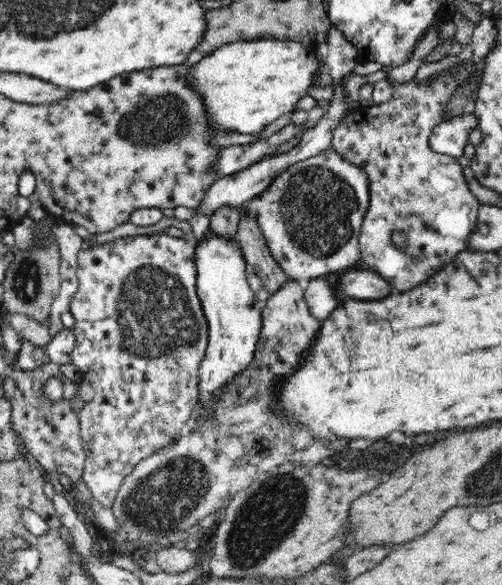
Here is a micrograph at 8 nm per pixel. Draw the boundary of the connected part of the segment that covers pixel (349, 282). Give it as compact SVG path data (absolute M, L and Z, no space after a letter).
M366 267L352 270L343 275L335 284L347 298L357 300L381 300L396 292L380 274Z

